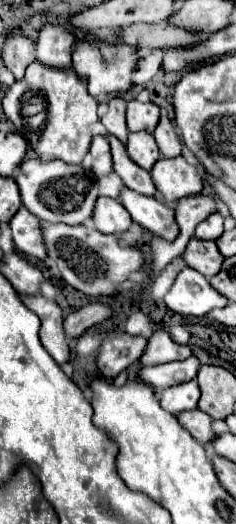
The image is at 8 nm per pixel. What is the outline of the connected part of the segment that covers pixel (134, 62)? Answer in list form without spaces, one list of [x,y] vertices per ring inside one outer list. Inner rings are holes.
[[[90,38],[90,40],[78,40],[76,48],[72,52],[72,64],[74,70],[80,76],[88,78],[88,92],[92,96],[100,96],[100,94],[124,94],[132,88],[132,72],[138,66],[138,48],[126,44],[122,38],[112,38],[112,40],[102,40],[102,52],[98,48],[98,40]]]

